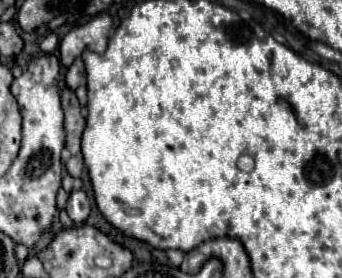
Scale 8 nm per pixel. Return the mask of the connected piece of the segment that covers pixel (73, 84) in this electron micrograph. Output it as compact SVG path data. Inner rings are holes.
M81 57L76 58L68 68L65 81L72 90L76 90L79 86L86 85L86 70Z

